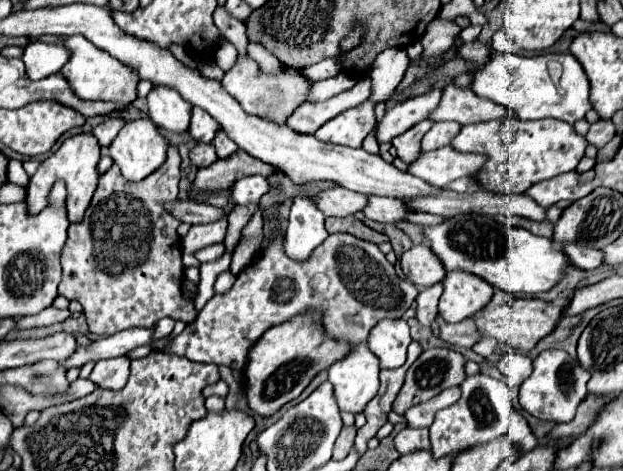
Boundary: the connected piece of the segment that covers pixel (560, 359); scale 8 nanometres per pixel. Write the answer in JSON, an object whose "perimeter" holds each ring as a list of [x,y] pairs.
{"perimeter":[[[547,349],[533,359],[533,373],[529,379],[521,385],[519,391],[519,403],[521,407],[531,413],[533,417],[541,421],[549,421],[553,425],[567,423],[575,417],[575,411],[579,403],[587,397],[587,381],[591,373],[587,369],[581,369],[577,361],[573,361],[565,351],[561,349]]]}

